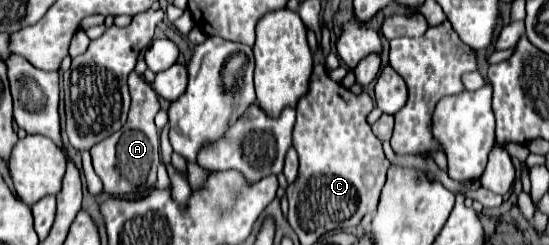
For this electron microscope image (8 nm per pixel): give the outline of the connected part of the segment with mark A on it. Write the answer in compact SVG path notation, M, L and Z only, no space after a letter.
M132 72L128 76L128 86L132 94L132 106L126 124L106 140L98 142L90 152L94 170L104 184L104 194L110 194L114 198L136 200L142 198L150 188L154 188L156 168L162 162L158 128L154 124L154 116L160 110L160 102L154 88L140 74Z

